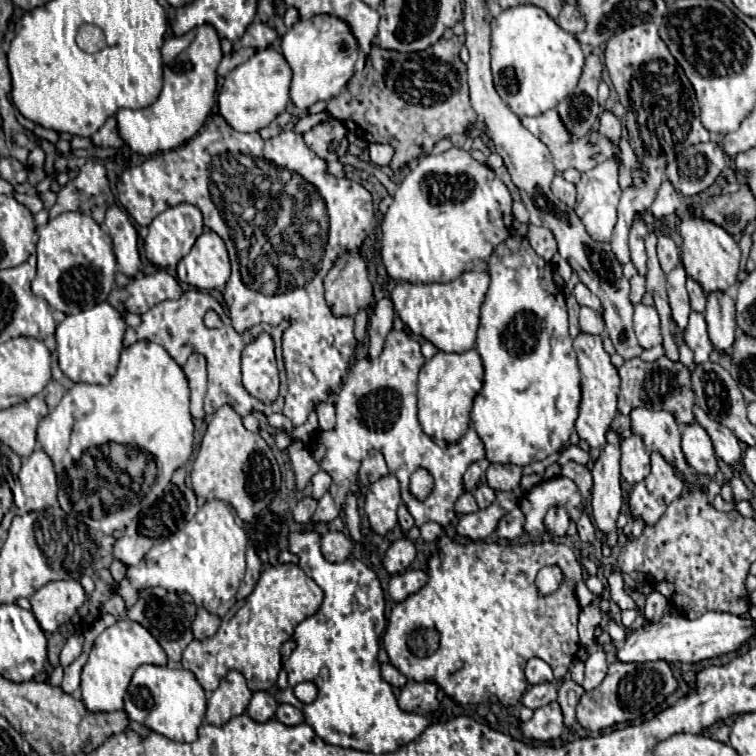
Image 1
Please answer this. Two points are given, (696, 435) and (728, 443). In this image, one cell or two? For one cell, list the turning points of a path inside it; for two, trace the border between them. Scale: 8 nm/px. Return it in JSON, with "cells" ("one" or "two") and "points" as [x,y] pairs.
{"cells":"two","points":[[695,422],[699,423],[711,436],[715,453],[719,459]]}

